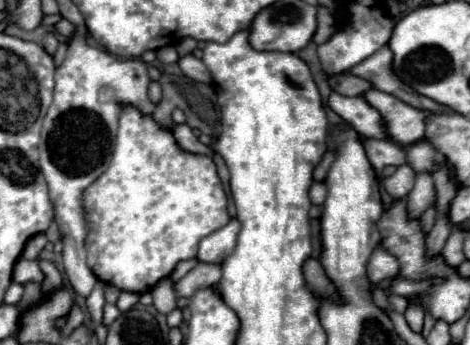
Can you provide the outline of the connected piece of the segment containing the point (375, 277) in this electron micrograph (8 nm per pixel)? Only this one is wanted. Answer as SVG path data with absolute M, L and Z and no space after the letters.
M377 247L367 263L367 277L371 283L379 283L383 279L395 279L395 271L399 271L399 263L385 249Z

